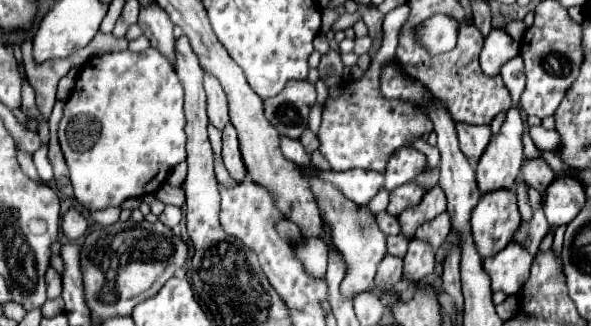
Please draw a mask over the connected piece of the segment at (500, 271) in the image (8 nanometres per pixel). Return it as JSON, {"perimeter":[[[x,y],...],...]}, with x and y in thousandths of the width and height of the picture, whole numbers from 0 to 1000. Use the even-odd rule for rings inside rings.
{"perimeter":[[[861,745],[838,788],[817,801],[821,837],[831,850],[831,887],[851,893],[854,905],[871,905],[882,874],[895,856],[902,788],[878,752]]]}

